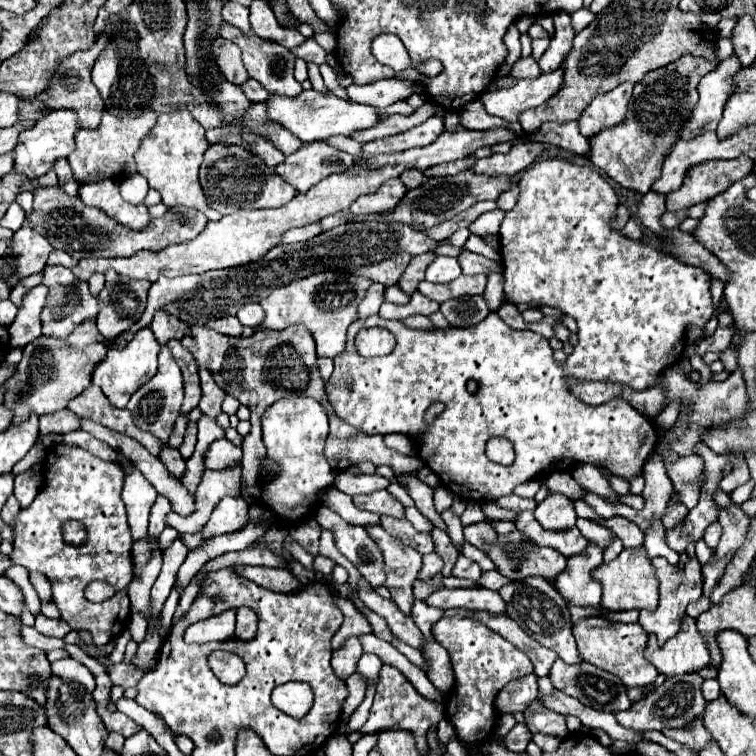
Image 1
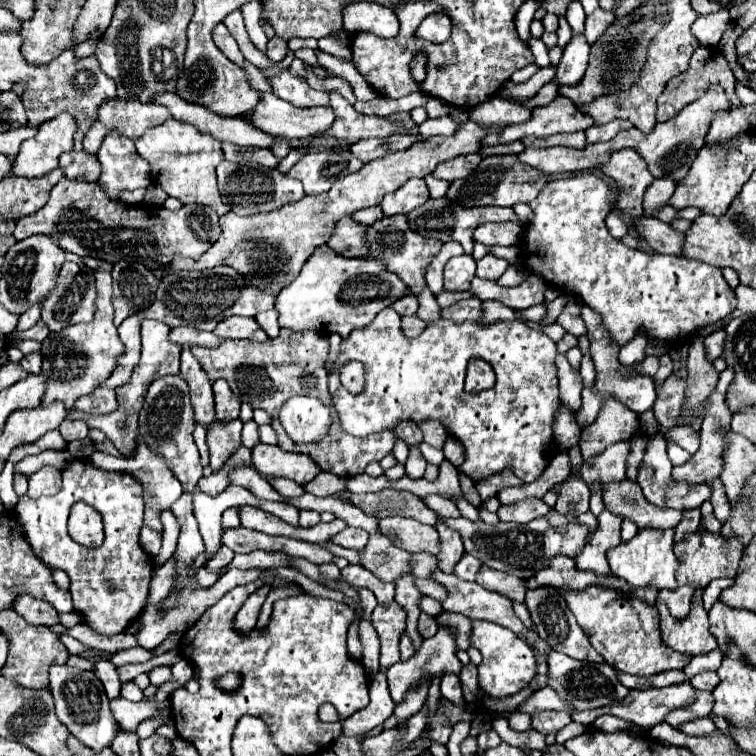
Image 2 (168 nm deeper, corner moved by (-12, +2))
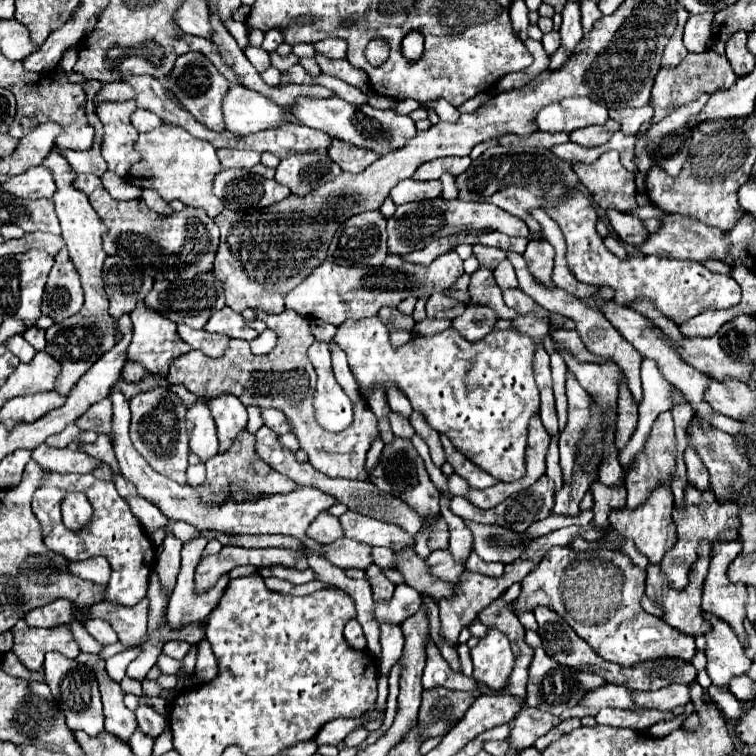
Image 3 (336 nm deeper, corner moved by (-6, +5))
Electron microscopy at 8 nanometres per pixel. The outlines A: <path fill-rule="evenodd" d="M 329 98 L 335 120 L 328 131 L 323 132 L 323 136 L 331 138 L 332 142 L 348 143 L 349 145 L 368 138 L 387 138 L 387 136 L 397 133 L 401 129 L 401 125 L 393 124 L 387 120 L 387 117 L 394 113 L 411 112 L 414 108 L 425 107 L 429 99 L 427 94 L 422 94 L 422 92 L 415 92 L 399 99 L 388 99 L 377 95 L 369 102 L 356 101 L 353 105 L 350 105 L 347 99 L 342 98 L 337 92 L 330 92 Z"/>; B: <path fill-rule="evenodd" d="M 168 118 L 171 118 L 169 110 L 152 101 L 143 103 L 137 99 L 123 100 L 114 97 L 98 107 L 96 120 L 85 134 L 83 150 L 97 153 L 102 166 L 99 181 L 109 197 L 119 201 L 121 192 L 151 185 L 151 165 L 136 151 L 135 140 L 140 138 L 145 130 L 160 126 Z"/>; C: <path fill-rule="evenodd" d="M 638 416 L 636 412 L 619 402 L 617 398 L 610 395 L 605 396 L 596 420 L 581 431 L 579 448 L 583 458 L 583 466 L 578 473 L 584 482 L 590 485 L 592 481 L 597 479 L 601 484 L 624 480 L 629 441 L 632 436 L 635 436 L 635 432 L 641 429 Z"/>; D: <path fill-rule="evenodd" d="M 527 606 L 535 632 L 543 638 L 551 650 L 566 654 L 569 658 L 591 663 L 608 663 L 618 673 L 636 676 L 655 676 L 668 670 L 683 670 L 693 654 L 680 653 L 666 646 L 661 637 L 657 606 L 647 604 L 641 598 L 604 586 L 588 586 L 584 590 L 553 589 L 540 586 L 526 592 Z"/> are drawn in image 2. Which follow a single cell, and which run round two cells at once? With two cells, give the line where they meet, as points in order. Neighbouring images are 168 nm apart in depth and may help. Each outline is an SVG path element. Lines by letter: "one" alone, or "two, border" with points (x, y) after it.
A: two, border (353, 105), (358, 112), (386, 117)
B: two, border (134, 141), (113, 129), (103, 138), (97, 152)
C: two, border (628, 441), (615, 441), (600, 453), (590, 465), (586, 462), (583, 463)
D: two, border (559, 590), (559, 594), (571, 611), (577, 624), (585, 633), (589, 643), (605, 662)

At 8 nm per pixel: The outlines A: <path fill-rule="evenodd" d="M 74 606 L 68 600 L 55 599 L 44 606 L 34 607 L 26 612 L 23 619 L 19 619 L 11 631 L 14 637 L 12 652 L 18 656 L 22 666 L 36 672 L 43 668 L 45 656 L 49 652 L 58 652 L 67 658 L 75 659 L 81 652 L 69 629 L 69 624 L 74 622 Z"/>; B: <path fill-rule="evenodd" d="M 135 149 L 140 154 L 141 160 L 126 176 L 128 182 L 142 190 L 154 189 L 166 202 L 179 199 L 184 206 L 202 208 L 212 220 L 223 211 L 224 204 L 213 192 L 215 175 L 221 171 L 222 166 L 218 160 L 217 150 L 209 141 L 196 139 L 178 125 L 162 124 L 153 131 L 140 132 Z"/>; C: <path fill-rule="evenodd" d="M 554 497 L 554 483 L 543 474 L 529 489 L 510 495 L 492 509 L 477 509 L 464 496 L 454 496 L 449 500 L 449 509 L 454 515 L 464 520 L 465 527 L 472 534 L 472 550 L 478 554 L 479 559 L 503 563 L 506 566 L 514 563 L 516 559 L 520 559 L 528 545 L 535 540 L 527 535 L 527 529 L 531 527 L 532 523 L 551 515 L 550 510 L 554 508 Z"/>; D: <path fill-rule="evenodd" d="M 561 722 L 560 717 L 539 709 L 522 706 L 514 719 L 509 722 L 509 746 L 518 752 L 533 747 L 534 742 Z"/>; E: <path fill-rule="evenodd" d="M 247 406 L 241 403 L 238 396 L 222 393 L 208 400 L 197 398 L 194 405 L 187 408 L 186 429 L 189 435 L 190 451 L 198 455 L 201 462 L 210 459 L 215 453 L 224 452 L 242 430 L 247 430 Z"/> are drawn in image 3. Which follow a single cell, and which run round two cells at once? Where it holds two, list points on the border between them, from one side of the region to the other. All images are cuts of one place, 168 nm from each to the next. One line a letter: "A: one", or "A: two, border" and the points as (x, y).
A: two, border (23, 618), (34, 627), (48, 627), (62, 623), (68, 624)
B: one
C: two, border (464, 520), (496, 523), (510, 529), (526, 532)
D: one
E: two, border (207, 400), (206, 404), (215, 424), (219, 451)

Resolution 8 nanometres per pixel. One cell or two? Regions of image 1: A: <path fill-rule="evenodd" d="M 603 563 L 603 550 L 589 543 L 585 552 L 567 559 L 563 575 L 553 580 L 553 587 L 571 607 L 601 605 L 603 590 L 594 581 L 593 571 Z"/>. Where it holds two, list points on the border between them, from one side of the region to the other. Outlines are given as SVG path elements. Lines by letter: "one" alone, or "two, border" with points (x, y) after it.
A: one

